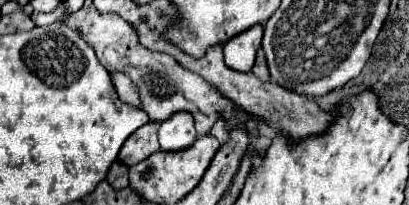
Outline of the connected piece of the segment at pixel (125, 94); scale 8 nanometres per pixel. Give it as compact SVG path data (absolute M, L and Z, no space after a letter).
M115 71L115 73L111 73L111 81L113 81L113 87L123 103L141 109L139 91L137 91L137 87L133 87L133 81L127 75L123 75L121 71Z

